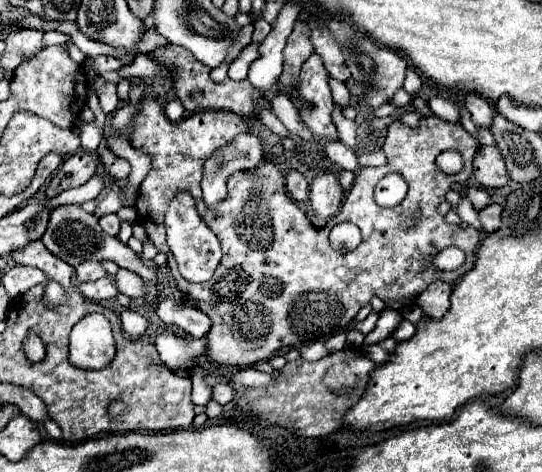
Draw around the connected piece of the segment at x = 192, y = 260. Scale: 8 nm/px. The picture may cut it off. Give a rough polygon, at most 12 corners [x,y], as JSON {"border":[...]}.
{"border":[[179,193],[165,213],[181,275],[209,281],[221,261],[215,233]]}

